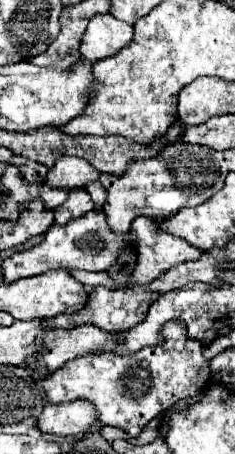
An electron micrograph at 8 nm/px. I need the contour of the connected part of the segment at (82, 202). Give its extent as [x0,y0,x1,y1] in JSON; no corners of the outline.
[54,189,94,225]

